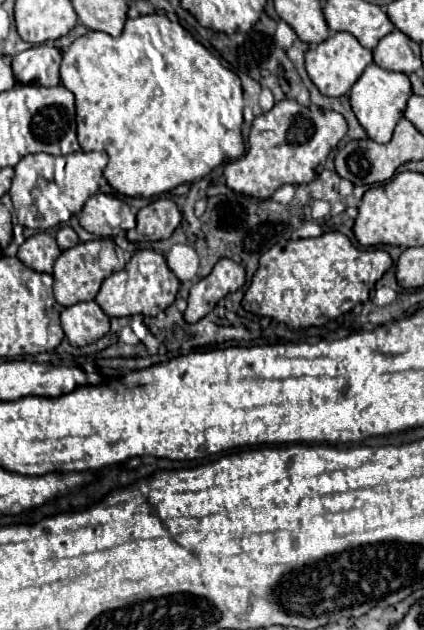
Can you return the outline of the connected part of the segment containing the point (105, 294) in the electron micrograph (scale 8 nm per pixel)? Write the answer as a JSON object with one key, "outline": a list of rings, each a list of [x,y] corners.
{"outline":[[[153,249],[137,251],[123,271],[109,275],[95,297],[97,305],[109,317],[129,317],[129,315],[159,315],[169,305],[173,305],[179,291],[179,279],[167,267],[165,257]]]}

